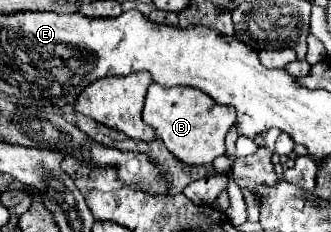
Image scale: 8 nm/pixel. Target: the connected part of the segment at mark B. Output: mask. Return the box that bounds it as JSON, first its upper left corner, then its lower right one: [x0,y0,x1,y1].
[143,84,235,166]

